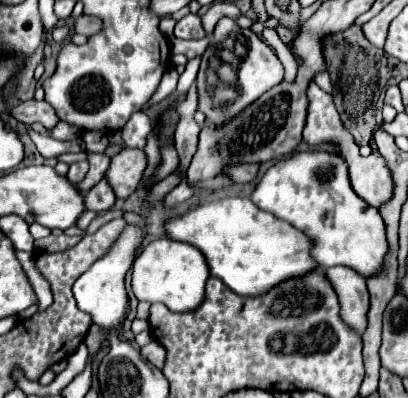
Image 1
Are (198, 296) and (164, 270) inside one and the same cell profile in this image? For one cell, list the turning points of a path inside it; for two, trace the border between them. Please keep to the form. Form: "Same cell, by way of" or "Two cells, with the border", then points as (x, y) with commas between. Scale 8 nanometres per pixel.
Same cell, by way of (173, 266)

